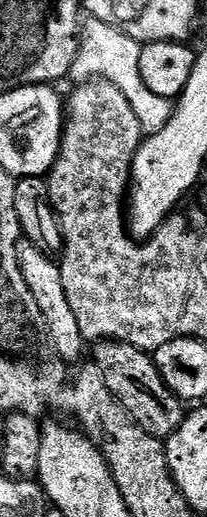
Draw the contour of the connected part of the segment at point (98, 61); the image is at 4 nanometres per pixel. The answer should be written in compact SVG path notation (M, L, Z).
M88 19L82 25L79 38L79 53L73 62L70 75L76 76L76 81L86 82L92 78L108 80L129 98L129 106L133 106L133 114L137 114L137 122L141 122L141 130L144 134L150 134L161 130L165 122L169 122L173 111L172 101L161 98L145 86L141 78L141 66L139 65L140 43L129 38L121 30L109 26L100 20Z

